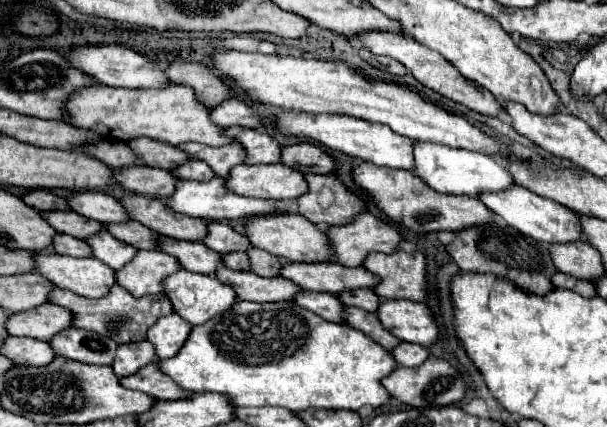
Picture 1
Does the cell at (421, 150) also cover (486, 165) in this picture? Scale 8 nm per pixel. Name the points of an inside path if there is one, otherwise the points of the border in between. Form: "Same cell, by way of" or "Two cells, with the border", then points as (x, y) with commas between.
Same cell, by way of (441, 154)

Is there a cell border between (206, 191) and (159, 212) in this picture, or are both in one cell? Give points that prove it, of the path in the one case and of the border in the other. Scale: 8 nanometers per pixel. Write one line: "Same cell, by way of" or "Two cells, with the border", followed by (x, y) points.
Two cells, with the border (164, 200), (170, 207), (170, 210), (174, 212), (185, 214), (190, 216), (190, 218), (203, 218), (209, 221)

